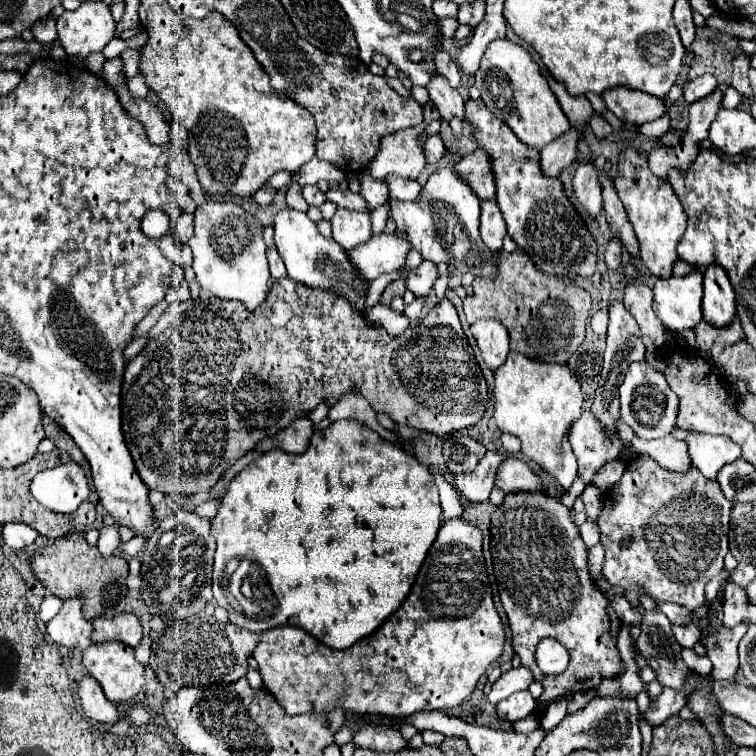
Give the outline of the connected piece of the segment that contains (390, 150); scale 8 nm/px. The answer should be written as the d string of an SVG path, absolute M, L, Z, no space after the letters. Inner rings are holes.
M419 123L417 127L385 135L373 163L369 165L369 173L375 179L385 179L391 173L405 179L417 179L427 163L423 147L419 143L425 129L427 123Z

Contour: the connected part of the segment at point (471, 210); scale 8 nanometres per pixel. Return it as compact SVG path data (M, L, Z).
M445 167L427 177L427 183L421 189L421 195L415 201L401 203L399 199L389 197L389 217L397 223L397 233L405 233L413 249L421 253L423 259L433 263L449 263L457 271L471 271L475 277L497 273L493 265L491 251L479 237L479 199L473 189L455 175L453 167Z

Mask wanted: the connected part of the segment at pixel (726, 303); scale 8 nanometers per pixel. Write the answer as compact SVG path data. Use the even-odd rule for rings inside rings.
M719 265L703 271L703 319L713 327L725 327L735 319L735 291L727 273Z

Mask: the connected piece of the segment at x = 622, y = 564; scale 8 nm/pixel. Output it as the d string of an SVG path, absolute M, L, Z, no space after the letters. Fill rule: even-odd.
M639 455L629 461L619 483L605 493L603 509L597 517L601 531L601 545L605 549L603 575L611 585L623 587L627 601L633 609L639 609L639 595L647 593L655 601L671 601L687 607L689 611L706 605L705 583L721 573L723 559L727 555L727 531L733 503L729 503L717 487L715 479L705 479L697 467L689 467L687 473L675 473L663 469L649 455Z

